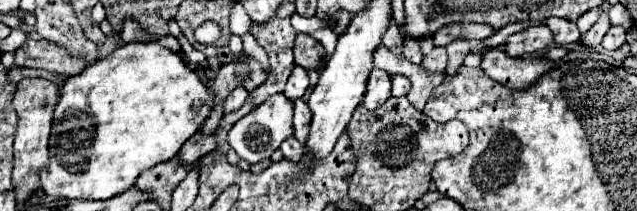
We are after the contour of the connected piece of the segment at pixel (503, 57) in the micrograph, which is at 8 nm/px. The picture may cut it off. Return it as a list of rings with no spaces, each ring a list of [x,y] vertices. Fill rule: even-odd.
[[[487,49],[481,61],[481,69],[487,77],[511,89],[527,89],[543,75],[543,71],[549,71],[551,67],[553,61],[545,61],[541,57],[511,59],[501,49]]]

